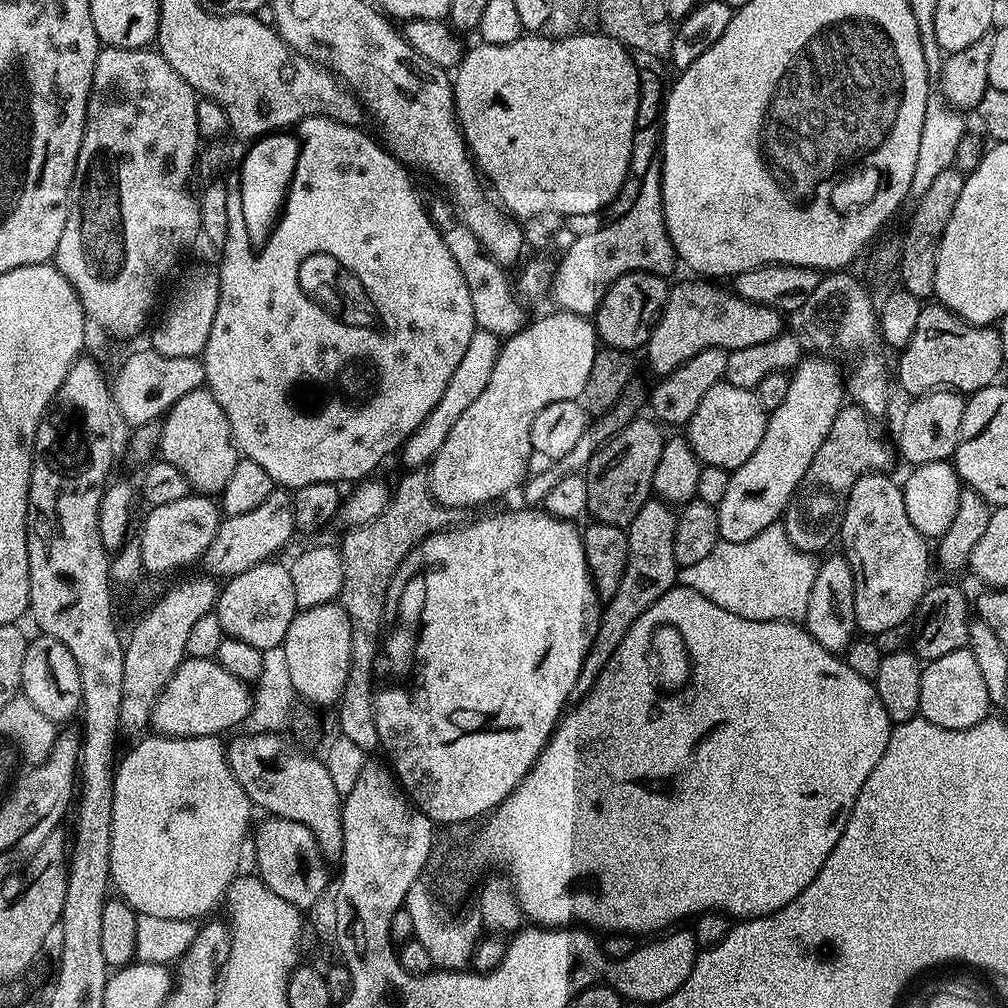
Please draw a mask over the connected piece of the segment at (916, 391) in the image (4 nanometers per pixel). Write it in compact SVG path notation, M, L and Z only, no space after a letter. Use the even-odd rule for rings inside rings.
M928 302L918 314L918 323L914 326L914 334L910 342L899 353L900 365L894 372L900 375L900 384L909 392L909 397L924 396L937 390L951 390L961 394L971 394L986 386L997 383L1000 371L1006 364L1002 354L1002 338L995 327L983 324L968 324L961 316L954 315L950 309L939 302Z

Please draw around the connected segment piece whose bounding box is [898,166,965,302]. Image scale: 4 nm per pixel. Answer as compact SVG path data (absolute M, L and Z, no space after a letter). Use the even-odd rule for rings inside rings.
M955 166L948 167L942 171L942 174L935 175L934 182L915 201L916 209L913 210L912 217L908 220L908 229L900 240L899 287L914 294L914 298L922 302L927 301L934 293L934 270L938 262L938 246L946 222L950 222L950 214L962 194L964 177L965 173Z

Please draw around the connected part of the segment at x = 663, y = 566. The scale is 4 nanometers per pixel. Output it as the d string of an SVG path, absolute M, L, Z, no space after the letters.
M650 498L626 526L626 570L623 571L618 590L603 605L598 634L594 634L594 642L586 658L582 658L582 670L578 670L578 678L574 682L573 697L587 696L594 682L598 682L604 667L610 662L614 650L618 650L622 638L626 638L630 626L634 626L634 622L638 622L640 615L650 610L650 606L654 606L654 602L658 602L662 594L666 594L673 588L678 578L678 565L673 554L676 517L675 511L669 505Z

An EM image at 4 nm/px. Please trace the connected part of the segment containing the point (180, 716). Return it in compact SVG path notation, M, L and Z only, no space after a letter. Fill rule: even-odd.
M185 658L178 670L166 682L162 694L152 711L151 727L161 736L220 736L224 732L231 733L245 723L252 712L253 693L249 685L239 680L230 670L222 670L222 666L215 659Z

